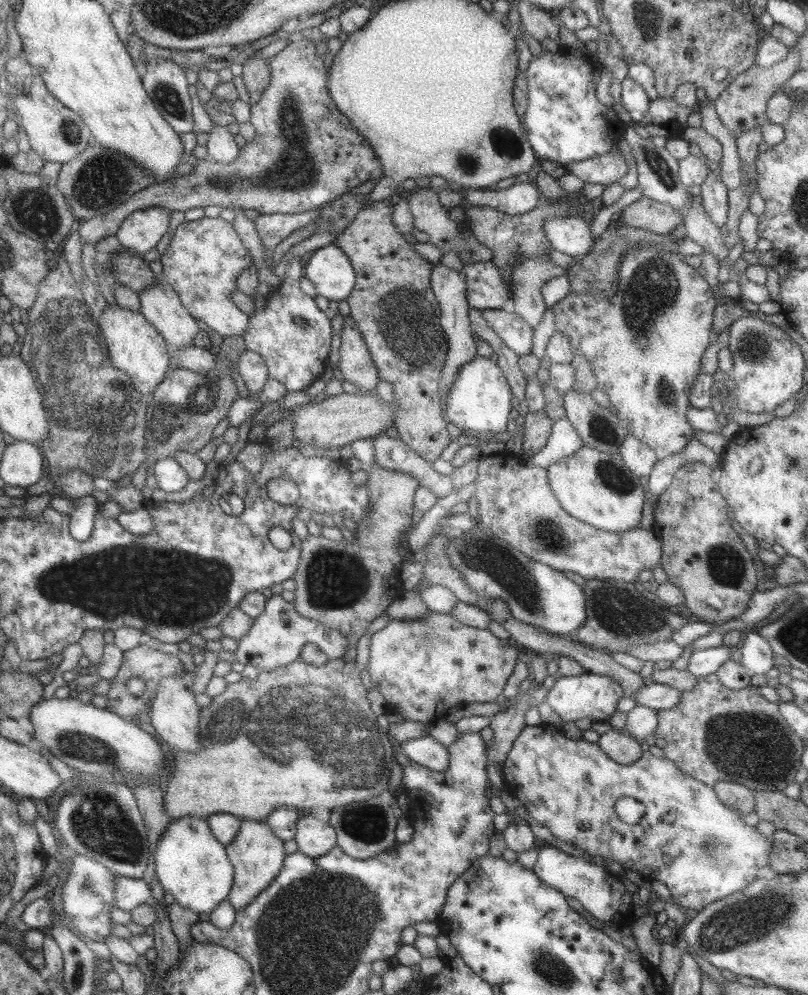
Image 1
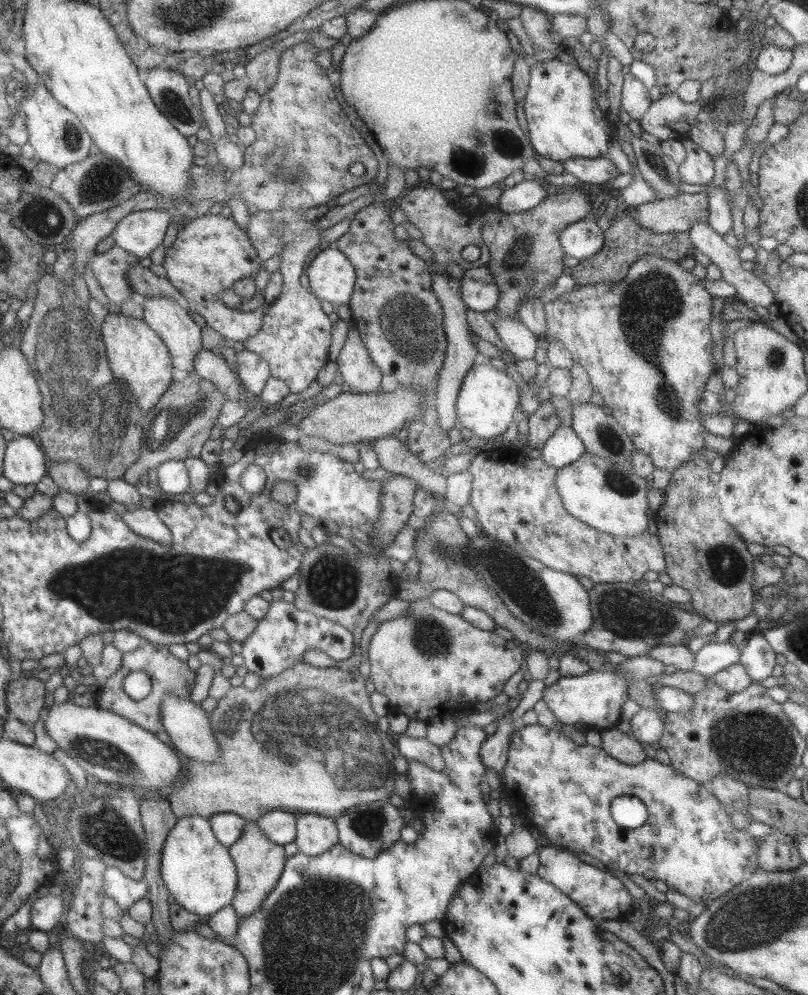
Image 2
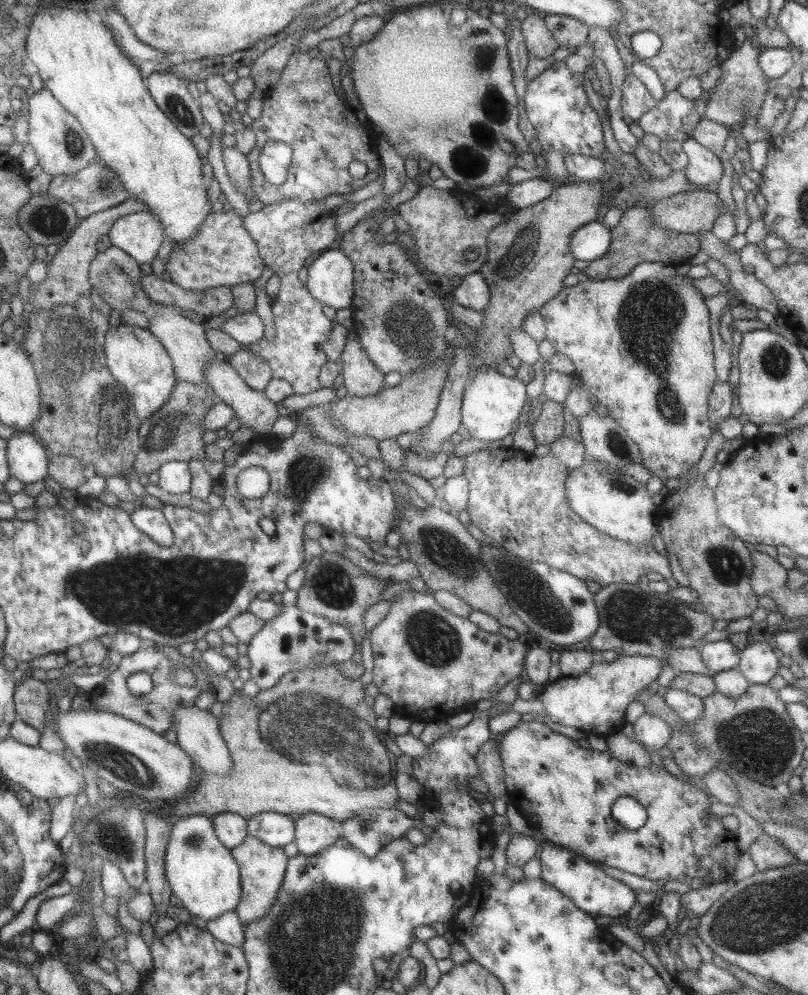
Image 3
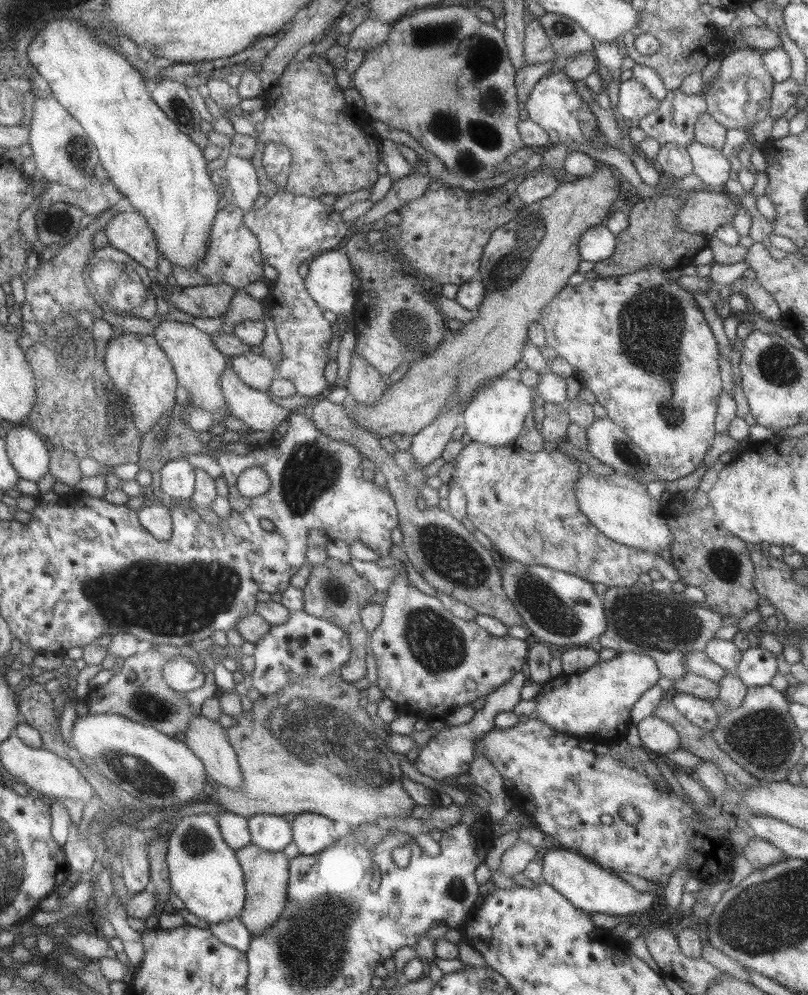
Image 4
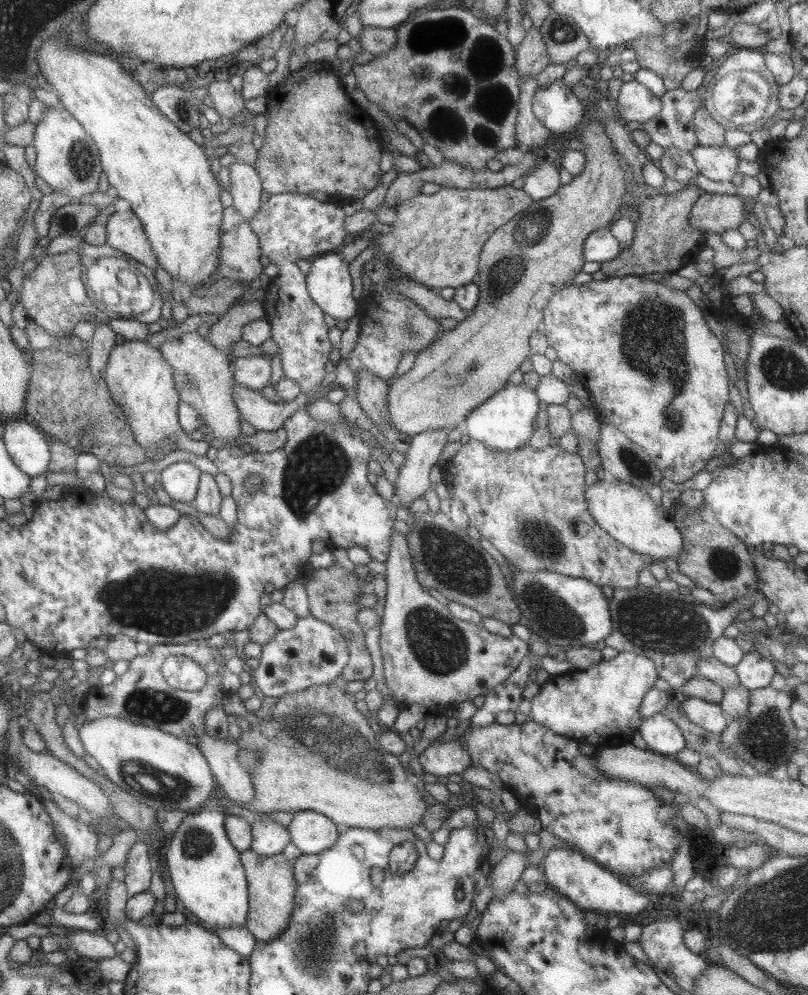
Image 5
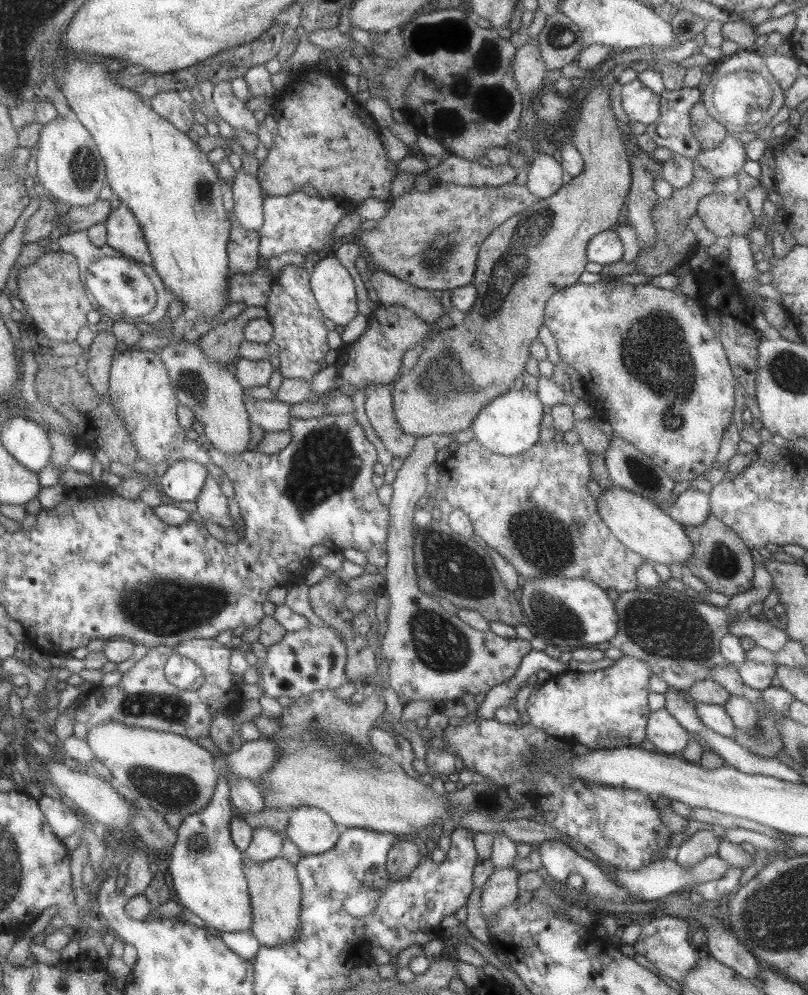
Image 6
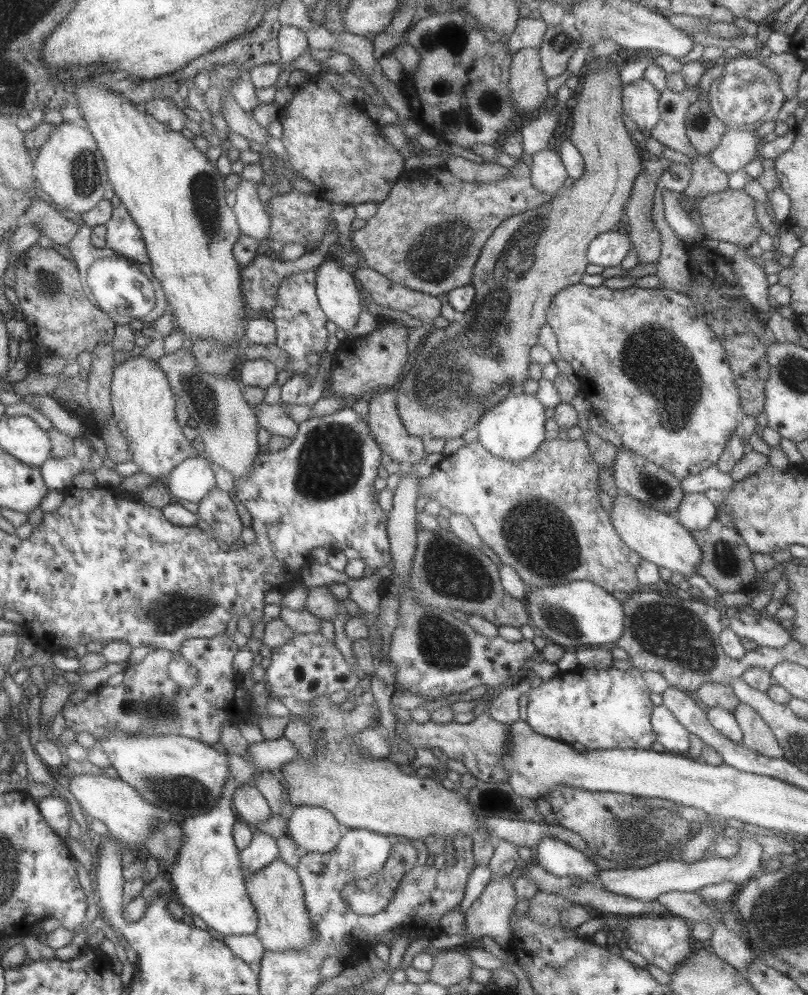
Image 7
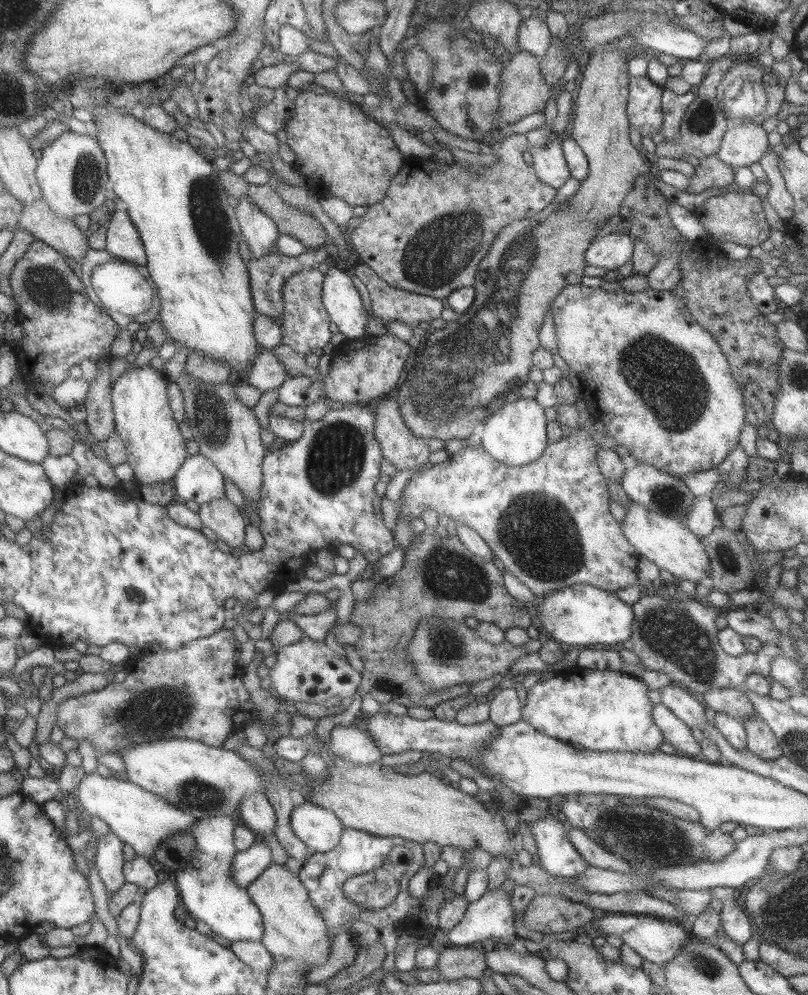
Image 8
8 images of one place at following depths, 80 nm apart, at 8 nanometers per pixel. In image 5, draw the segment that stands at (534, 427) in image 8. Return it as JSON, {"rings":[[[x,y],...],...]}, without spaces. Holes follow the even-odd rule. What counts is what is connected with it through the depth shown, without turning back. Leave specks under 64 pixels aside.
{"rings":[[[508,382],[495,394],[491,394],[483,404],[479,404],[479,407],[473,408],[461,427],[470,439],[489,448],[501,452],[514,451],[516,448],[527,446],[528,439],[534,435],[535,430],[531,429],[531,421],[539,410],[538,404],[539,400],[534,390],[526,388],[523,383],[515,386]]]}

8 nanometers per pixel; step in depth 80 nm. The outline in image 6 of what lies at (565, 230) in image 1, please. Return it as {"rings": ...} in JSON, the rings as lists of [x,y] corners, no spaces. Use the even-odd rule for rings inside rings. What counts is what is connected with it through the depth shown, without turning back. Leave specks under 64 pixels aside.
{"rings":[[[613,229],[595,233],[586,246],[586,259],[589,262],[608,265],[622,258],[622,244]]]}

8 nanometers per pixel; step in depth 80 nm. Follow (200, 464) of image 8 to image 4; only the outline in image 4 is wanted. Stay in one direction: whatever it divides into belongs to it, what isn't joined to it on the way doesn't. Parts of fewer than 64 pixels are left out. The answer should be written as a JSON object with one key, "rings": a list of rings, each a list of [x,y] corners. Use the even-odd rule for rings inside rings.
{"rings":[[[184,459],[165,462],[158,471],[161,479],[160,489],[169,498],[190,498],[194,491],[194,468]]]}

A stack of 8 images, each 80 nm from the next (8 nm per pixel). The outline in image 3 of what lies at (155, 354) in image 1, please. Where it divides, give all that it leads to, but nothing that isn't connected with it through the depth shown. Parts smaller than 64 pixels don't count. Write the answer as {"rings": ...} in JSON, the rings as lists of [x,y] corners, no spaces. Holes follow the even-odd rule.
{"rings":[[[119,324],[110,326],[102,339],[102,350],[106,368],[111,377],[131,398],[131,406],[136,417],[146,419],[165,404],[175,386],[172,363],[159,340],[147,328]]]}

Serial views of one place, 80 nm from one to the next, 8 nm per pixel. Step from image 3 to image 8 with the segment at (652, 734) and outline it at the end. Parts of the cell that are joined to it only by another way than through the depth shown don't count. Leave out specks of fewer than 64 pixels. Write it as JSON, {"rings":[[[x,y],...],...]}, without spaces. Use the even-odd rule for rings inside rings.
{"rings":[[[664,704],[652,706],[652,721],[658,726],[664,742],[673,746],[678,754],[698,758],[700,745],[695,743],[689,727],[683,724]]]}

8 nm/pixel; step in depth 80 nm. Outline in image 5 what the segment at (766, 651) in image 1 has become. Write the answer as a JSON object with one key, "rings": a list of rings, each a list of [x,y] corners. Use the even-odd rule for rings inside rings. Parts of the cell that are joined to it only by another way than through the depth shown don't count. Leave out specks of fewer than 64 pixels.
{"rings":[[[754,649],[745,653],[734,669],[740,685],[749,691],[765,688],[777,671],[773,661],[761,657]]]}

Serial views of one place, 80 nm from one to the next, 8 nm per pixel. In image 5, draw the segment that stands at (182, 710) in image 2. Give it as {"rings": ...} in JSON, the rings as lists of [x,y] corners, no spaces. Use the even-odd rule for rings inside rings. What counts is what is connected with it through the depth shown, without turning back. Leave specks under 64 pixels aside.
{"rings":[[[203,731],[197,735],[198,742],[196,747],[200,750],[203,758],[209,765],[209,770],[213,775],[214,782],[222,789],[221,793],[226,794],[234,804],[245,806],[253,800],[253,787],[245,769],[238,763],[236,759],[240,748],[237,746],[235,740],[225,740],[213,738]]]}

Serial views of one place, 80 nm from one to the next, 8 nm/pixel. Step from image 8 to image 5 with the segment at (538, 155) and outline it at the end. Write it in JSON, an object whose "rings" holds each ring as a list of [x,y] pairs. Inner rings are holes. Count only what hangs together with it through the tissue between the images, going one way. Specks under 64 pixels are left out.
{"rings":[[[551,156],[539,162],[534,170],[527,173],[521,190],[532,201],[541,200],[555,194],[562,185],[559,181],[559,168],[551,161]]]}

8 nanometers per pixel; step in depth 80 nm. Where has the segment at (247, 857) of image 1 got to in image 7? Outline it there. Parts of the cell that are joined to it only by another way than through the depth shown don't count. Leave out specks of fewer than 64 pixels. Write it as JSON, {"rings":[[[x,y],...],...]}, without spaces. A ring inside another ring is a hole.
{"rings":[[[281,859],[272,861],[265,868],[244,876],[244,886],[257,917],[254,936],[260,941],[264,950],[305,952],[313,948],[311,944],[315,940],[315,933],[305,908],[303,888],[294,868],[287,866]]]}

